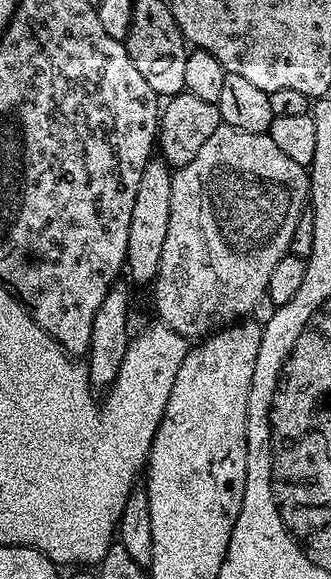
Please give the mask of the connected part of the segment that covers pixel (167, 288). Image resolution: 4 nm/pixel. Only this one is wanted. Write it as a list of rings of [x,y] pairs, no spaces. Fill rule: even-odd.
[[[222,123],[217,130],[213,130],[213,135],[206,140],[205,146],[201,146],[201,151],[197,153],[197,158],[193,158],[193,162],[174,169],[171,185],[173,194],[169,194],[169,226],[165,230],[165,250],[161,250],[161,266],[153,285],[155,308],[159,311],[158,319],[177,334],[188,338],[206,338],[254,313],[256,306],[266,297],[269,277],[277,267],[277,262],[281,262],[281,258],[290,253],[293,230],[297,230],[297,222],[305,215],[308,207],[309,172],[308,169],[297,166],[297,162],[292,162],[282,150],[277,150],[273,138],[267,133],[249,134],[249,130],[237,130]]]

